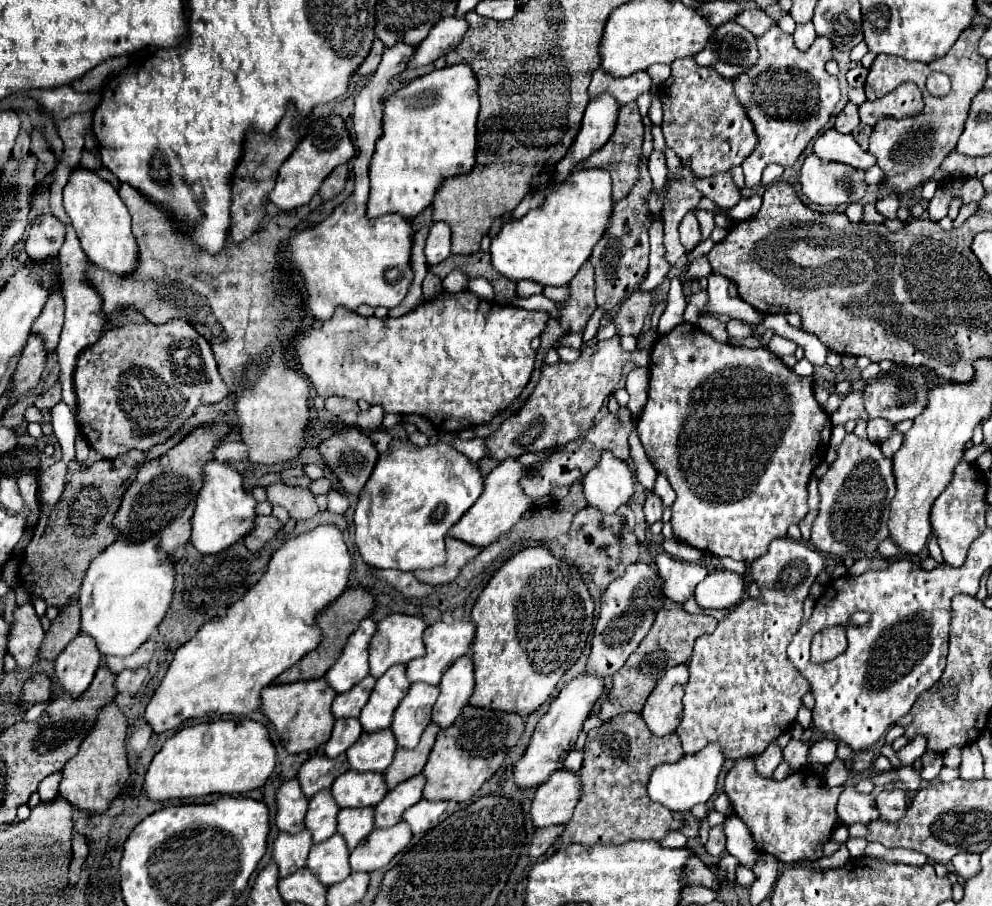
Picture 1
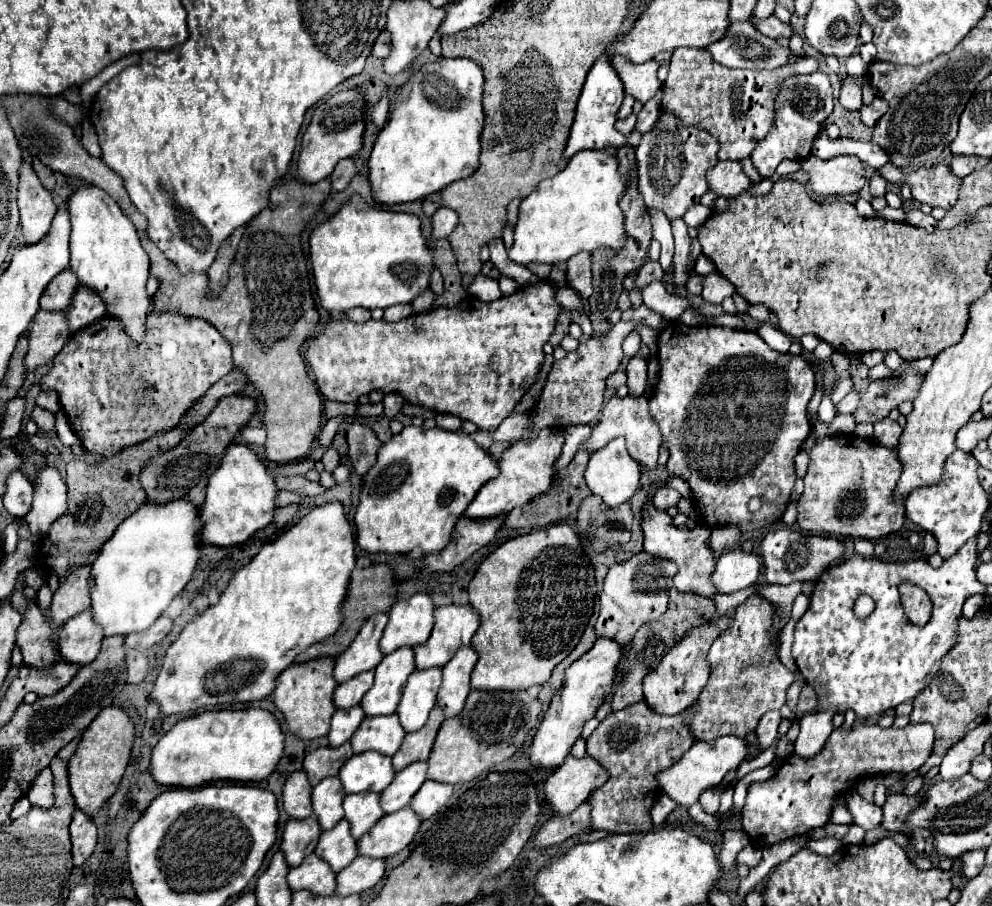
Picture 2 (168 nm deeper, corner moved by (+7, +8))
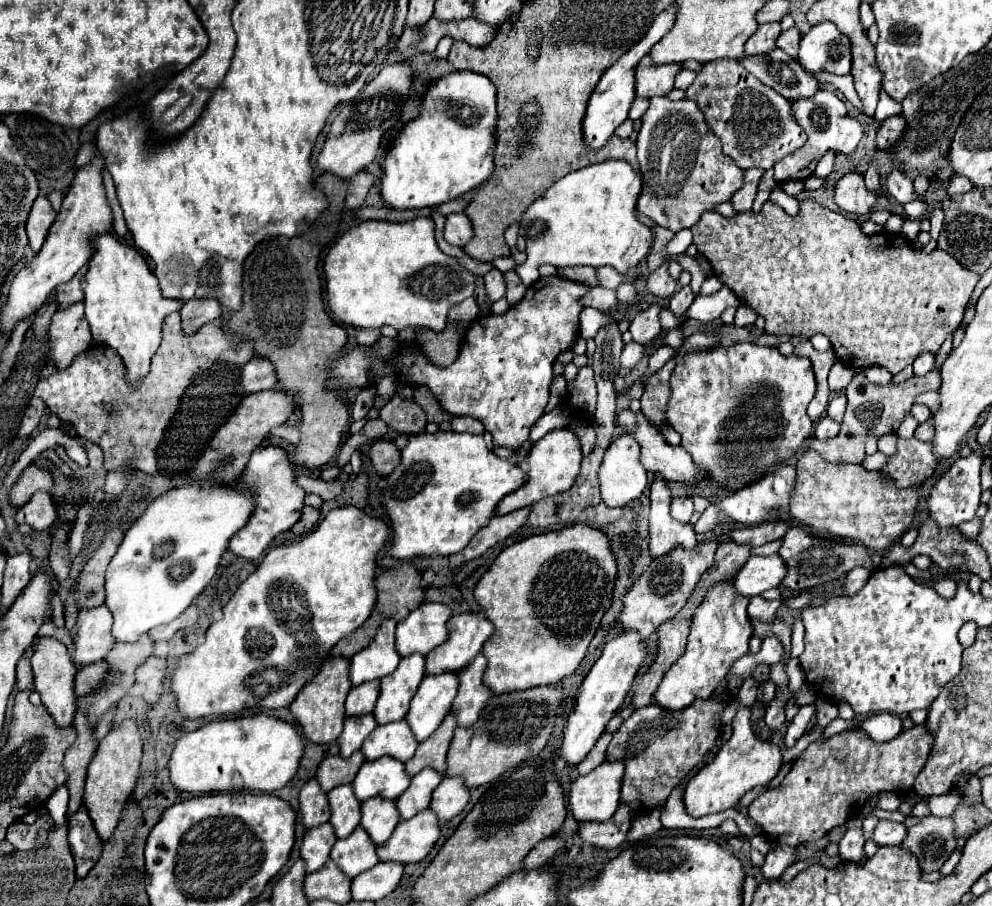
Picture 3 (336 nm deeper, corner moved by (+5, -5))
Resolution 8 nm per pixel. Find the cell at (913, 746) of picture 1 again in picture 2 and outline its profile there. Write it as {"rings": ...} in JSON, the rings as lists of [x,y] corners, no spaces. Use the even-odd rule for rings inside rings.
{"rings":[[[857,722],[849,730],[835,728],[819,754],[815,754],[811,758],[801,758],[797,754],[791,754],[783,762],[783,766],[773,774],[773,778],[765,780],[765,782],[753,782],[749,786],[747,800],[745,800],[745,806],[741,810],[743,830],[751,836],[753,844],[757,844],[761,848],[783,842],[783,840],[793,838],[793,836],[809,834],[811,830],[823,826],[829,820],[833,800],[839,794],[845,796],[853,788],[855,782],[869,778],[871,774],[915,772],[925,764],[925,760],[931,756],[931,752],[933,752],[933,728],[931,728],[931,724],[907,724],[905,728],[893,728],[893,726],[881,728],[877,724]]]}

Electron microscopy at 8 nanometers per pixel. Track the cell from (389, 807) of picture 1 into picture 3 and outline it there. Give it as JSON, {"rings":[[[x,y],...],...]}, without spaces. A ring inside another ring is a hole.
{"rings":[[[423,769],[421,773],[417,773],[411,779],[409,789],[405,789],[405,793],[395,801],[401,819],[411,819],[419,811],[425,811],[429,807],[431,793],[441,783],[441,779],[441,773],[437,773],[435,769]]]}

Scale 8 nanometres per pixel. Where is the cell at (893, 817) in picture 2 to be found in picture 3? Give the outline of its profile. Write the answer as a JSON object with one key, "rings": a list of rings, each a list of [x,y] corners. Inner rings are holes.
{"rings":[[[909,815],[903,825],[907,829],[907,837],[901,843],[901,849],[909,849],[917,857],[921,871],[939,871],[955,849],[949,817],[927,815],[919,819]]]}

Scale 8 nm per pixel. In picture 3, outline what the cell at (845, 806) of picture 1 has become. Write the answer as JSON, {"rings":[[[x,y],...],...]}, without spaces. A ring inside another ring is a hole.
{"rings":[[[879,821],[871,839],[881,847],[881,845],[899,845],[905,839],[905,827],[903,823],[893,823],[893,821]]]}

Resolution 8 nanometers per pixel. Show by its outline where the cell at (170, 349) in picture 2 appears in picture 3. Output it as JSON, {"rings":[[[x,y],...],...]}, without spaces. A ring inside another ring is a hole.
{"rings":[[[175,311],[169,317],[165,317],[165,321],[163,321],[163,341],[161,341],[161,345],[159,345],[159,349],[157,349],[157,353],[151,361],[151,369],[149,369],[147,377],[139,379],[137,385],[129,385],[129,377],[127,377],[127,371],[125,371],[123,359],[119,357],[119,353],[115,349],[111,349],[107,345],[93,345],[85,353],[77,355],[67,369],[49,375],[49,379],[45,379],[45,381],[39,381],[37,387],[35,387],[35,397],[43,399],[53,415],[57,415],[63,421],[69,421],[75,427],[79,437],[89,439],[103,449],[103,453],[105,453],[103,467],[107,471],[135,469],[135,471],[143,471],[143,473],[153,475],[157,471],[155,451],[157,451],[157,447],[163,439],[163,433],[165,433],[171,417],[179,409],[181,397],[193,385],[193,379],[199,373],[217,369],[219,365],[243,367],[251,357],[253,357],[253,343],[241,341],[241,349],[239,349],[237,343],[221,331],[221,319],[209,323],[209,325],[203,325],[193,335],[187,335],[183,331],[179,311]]]}

